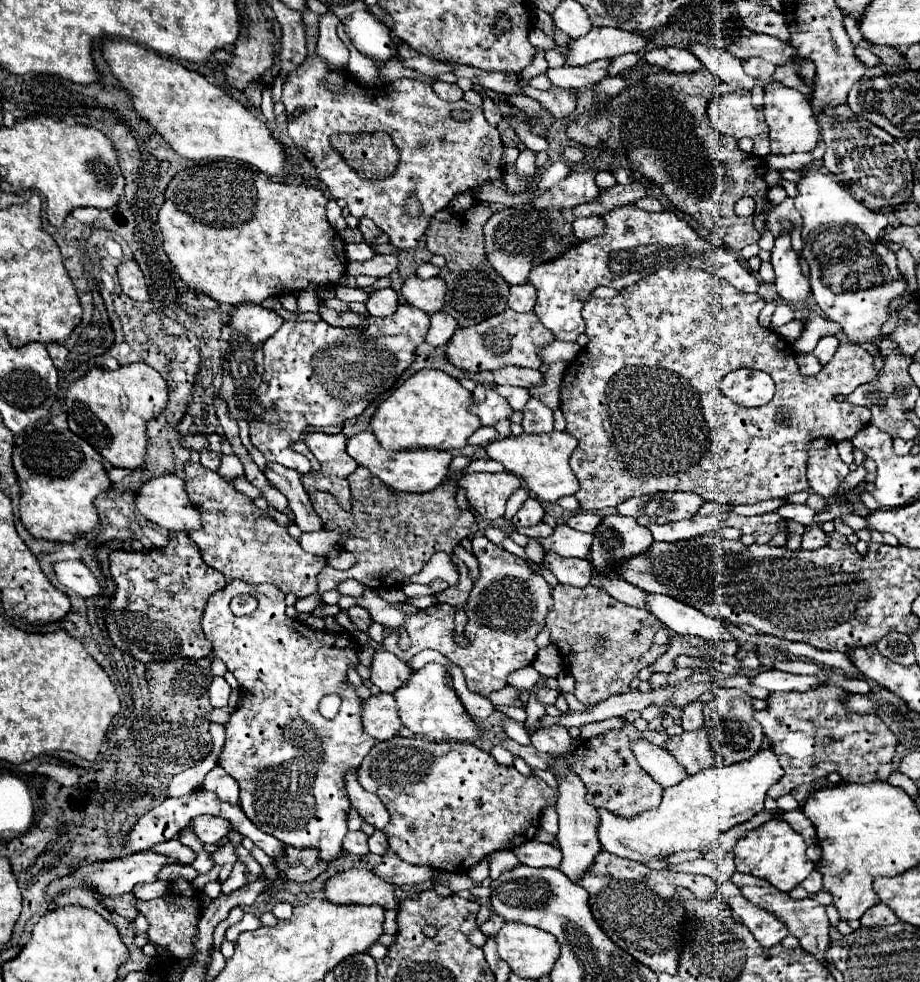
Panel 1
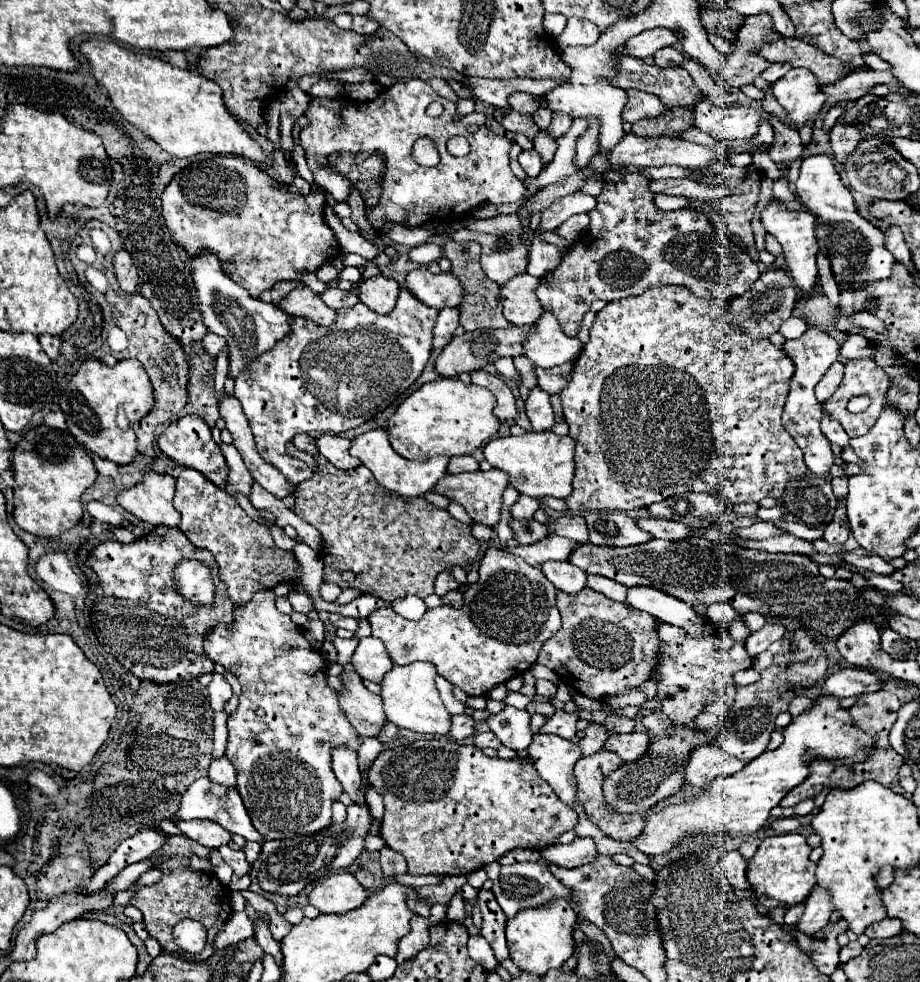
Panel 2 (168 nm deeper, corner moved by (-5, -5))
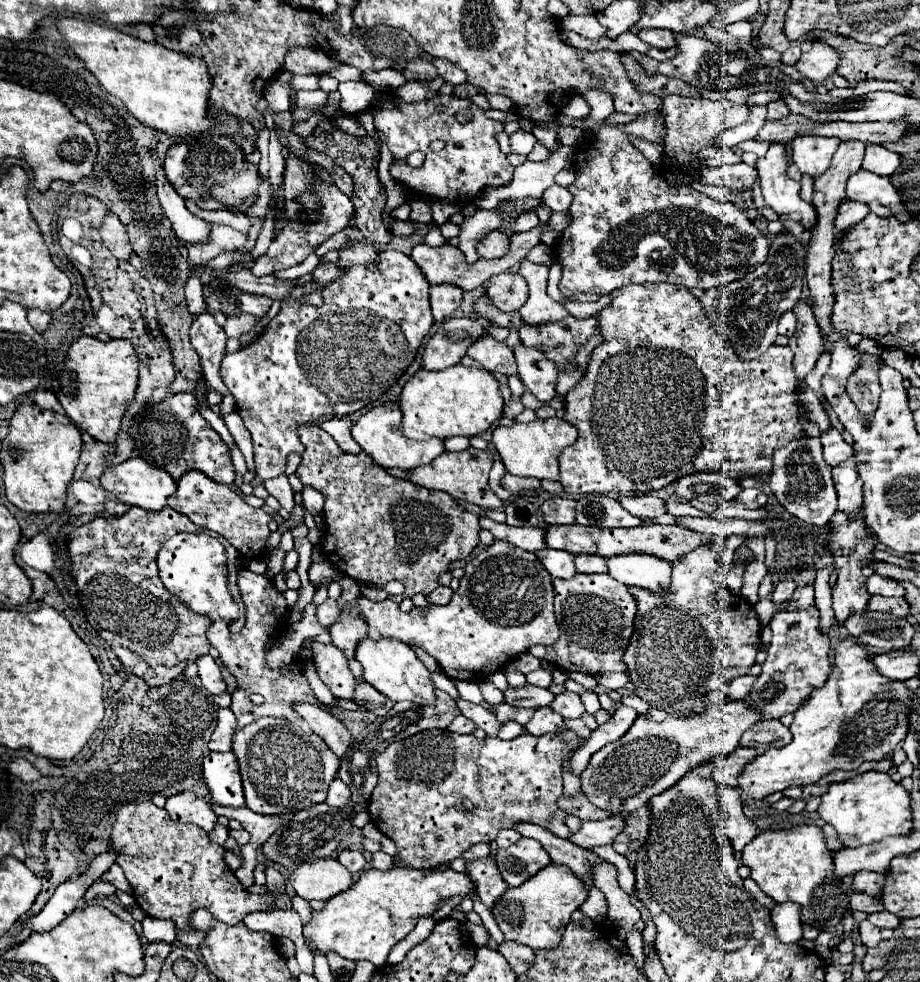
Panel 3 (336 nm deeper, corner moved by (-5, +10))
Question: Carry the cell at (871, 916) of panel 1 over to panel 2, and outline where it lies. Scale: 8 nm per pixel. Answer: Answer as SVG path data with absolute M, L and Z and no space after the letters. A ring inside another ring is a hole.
M882 919L878 923L872 923L868 929L866 929L866 935L868 937L892 937L892 935L898 935L902 931L902 923L898 919Z

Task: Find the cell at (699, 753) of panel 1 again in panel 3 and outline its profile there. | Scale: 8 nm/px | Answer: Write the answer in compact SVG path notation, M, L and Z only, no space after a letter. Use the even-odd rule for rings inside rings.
M738 748L734 754L716 758L716 768L714 768L714 780L718 784L728 784L728 786L738 786L738 776L742 774L744 766L750 764L758 752L752 748Z

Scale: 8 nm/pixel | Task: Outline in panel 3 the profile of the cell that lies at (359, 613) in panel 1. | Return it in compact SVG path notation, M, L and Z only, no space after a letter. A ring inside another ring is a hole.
M328 598L324 604L318 606L318 612L316 612L316 618L318 618L318 624L322 628L328 628L336 618L338 618L338 612L340 612L340 606L336 600Z

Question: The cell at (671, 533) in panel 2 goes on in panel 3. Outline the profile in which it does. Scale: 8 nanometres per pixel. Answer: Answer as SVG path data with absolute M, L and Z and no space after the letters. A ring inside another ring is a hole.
M646 494L646 496L620 496L618 502L624 510L628 510L630 514L634 514L638 518L656 518L666 512L664 500L650 496L650 494Z

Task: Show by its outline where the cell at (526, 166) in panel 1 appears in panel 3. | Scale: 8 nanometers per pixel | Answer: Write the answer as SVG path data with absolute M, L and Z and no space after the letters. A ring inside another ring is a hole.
M518 130L518 132L514 132L510 136L510 150L514 154L524 154L526 156L526 154L532 152L534 144L536 144L534 136L530 132L526 132L526 130Z

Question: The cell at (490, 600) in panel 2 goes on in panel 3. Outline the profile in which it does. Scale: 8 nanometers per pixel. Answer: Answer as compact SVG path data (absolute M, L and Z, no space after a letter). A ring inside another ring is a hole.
M496 540L464 566L460 588L446 606L414 608L406 614L390 598L382 602L358 598L370 638L414 642L436 658L448 678L468 682L482 682L534 644L552 646L560 636L552 604L552 578L540 560L502 540Z

